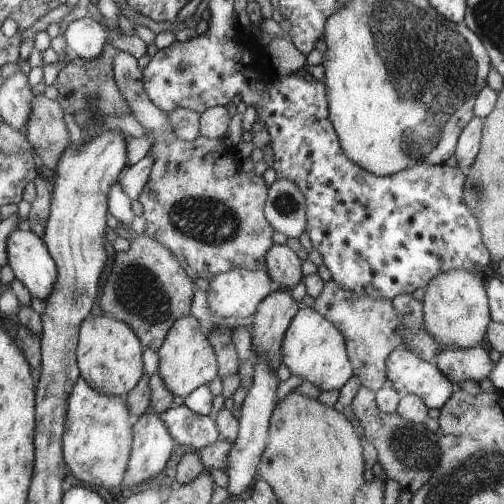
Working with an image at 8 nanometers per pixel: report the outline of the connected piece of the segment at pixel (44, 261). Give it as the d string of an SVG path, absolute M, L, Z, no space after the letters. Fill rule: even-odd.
M16 230L10 235L9 266L15 278L28 289L32 298L44 303L57 282L57 264L41 235L31 230Z

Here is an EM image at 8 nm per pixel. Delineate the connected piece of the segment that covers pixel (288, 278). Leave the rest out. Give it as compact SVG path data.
M272 245L264 260L265 270L272 276L274 290L291 291L303 278L303 260L287 245Z

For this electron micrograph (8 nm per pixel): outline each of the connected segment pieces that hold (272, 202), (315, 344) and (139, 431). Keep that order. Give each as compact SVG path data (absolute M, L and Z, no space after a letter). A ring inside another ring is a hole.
M276 178L265 208L270 226L287 238L298 238L306 228L306 198L290 178Z
M301 308L286 329L282 346L282 363L292 376L308 380L323 392L336 392L354 376L348 343L339 327L313 308Z
M151 413L138 417L134 425L133 454L129 457L128 472L120 488L132 488L156 477L174 450L174 437L159 414Z

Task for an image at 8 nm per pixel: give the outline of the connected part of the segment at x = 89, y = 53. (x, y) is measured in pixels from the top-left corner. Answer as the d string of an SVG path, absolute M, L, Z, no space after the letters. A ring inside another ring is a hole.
M87 16L70 22L64 37L70 53L82 60L94 60L102 52L107 41L107 31L96 20Z

